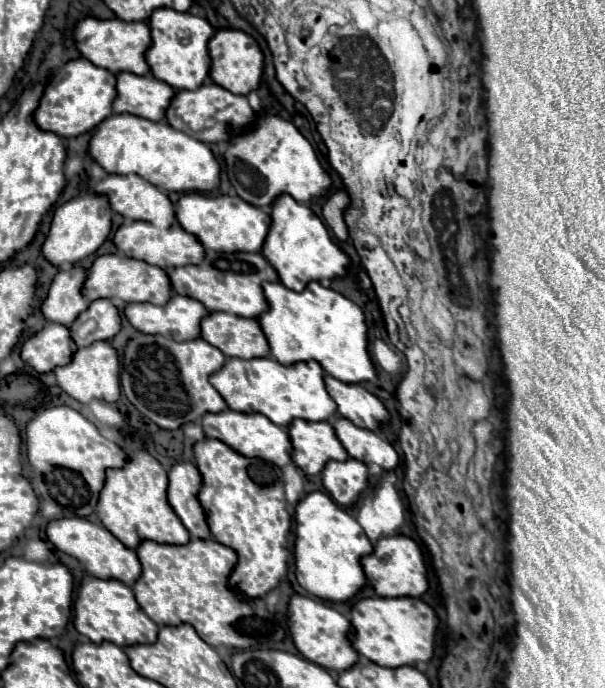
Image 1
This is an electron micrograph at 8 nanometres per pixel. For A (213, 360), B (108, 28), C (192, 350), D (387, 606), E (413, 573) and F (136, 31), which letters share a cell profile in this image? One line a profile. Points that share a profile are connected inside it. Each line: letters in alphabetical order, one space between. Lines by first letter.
A C
B F
D
E

